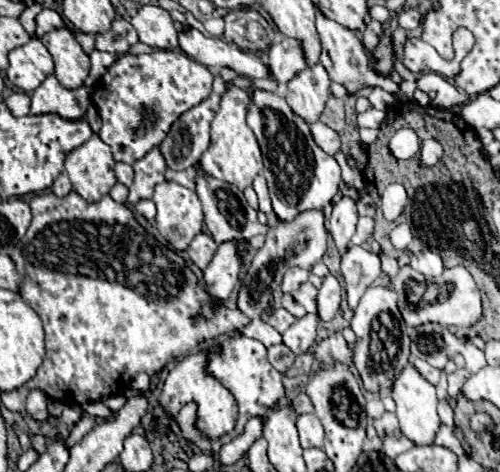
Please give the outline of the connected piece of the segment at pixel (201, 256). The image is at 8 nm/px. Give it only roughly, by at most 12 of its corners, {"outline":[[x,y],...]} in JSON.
{"outline":[[198,233],[188,255],[200,269],[214,257],[218,245],[208,233]]}

